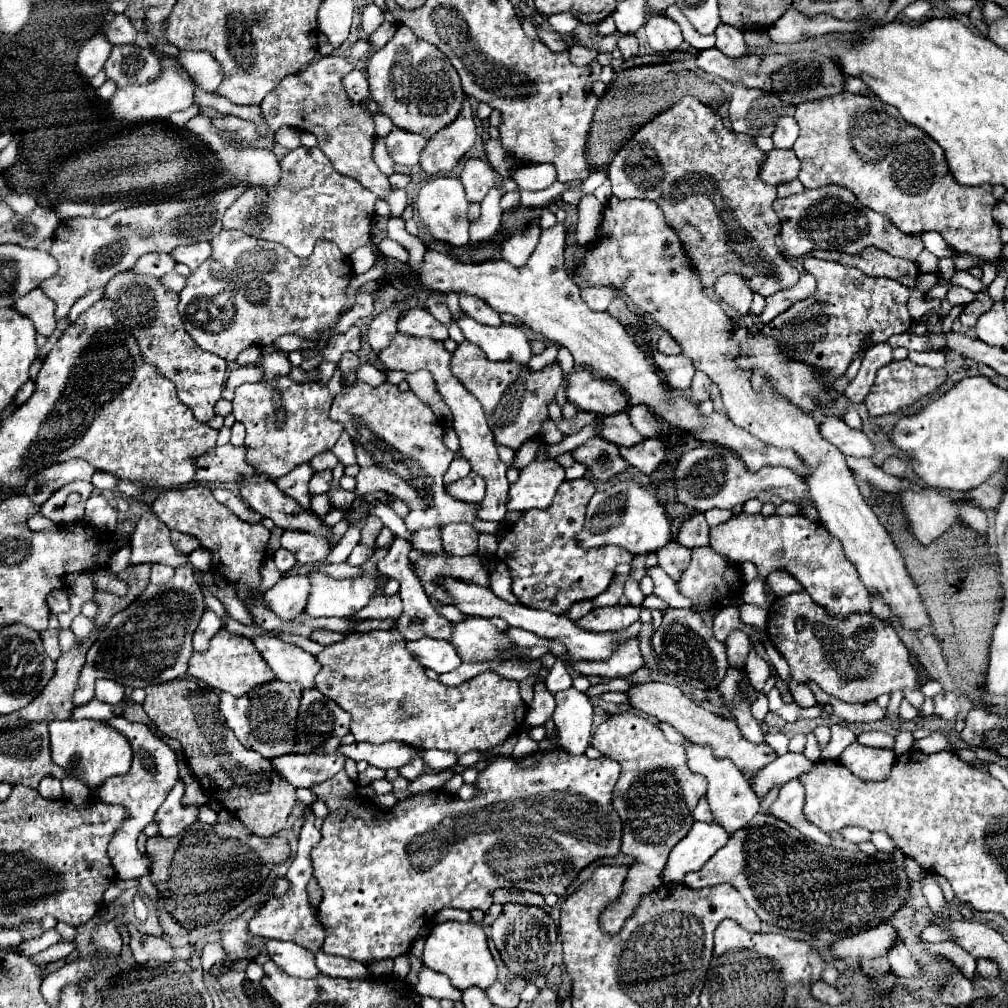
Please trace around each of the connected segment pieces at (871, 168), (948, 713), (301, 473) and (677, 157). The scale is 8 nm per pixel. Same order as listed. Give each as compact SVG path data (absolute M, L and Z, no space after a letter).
M841 92L829 100L799 104L795 110L795 120L801 128L801 134L793 150L801 160L799 180L805 188L841 184L849 188L857 196L857 200L861 200L861 204L865 204L873 212L887 216L901 232L923 234L935 230L957 254L971 254L975 258L983 258L997 268L997 274L1003 272L1003 242L999 236L999 226L991 218L991 210L997 202L991 192L991 186L969 188L957 184L945 164L941 146L929 136L925 136L925 132L919 132L919 128L905 124L897 108L877 100L875 96L857 96Z
M941 692L933 700L935 700L935 716L947 718L947 720L953 718L961 708L959 698L953 692Z
M299 464L297 468L293 468L289 474L277 478L277 488L281 488L281 492L285 492L287 496L295 498L303 508L309 508L309 480L313 476L313 468L309 464Z
M685 96L673 108L641 126L627 140L609 164L609 182L615 198L655 200L663 208L667 222L681 230L683 244L693 256L693 266L701 272L701 284L705 284L705 288L711 288L721 274L733 270L747 280L753 292L767 298L779 290L795 286L797 270L783 258L775 242L779 236L779 220L771 204L777 198L777 192L775 186L765 184L757 176L761 156L763 152L749 136L725 128L721 116L713 108L693 96Z

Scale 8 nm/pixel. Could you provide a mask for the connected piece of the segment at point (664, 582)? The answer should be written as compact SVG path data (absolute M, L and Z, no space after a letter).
M659 566L647 570L646 574L653 579L653 584L655 584L653 594L659 596L663 602L667 602L673 608L685 608L685 606L689 608L691 606L691 602L677 592L675 582Z

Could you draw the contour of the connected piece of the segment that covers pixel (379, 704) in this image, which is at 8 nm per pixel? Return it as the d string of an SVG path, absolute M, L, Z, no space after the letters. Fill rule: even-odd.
M397 628L349 634L341 642L327 644L317 654L317 662L323 670L315 678L315 688L351 714L351 734L355 736L355 742L383 744L389 740L399 740L413 748L437 748L453 752L457 758L461 758L471 750L487 752L505 744L505 740L513 736L525 722L527 706L523 706L519 696L519 682L501 678L493 672L477 674L459 686L445 686L437 680L429 680L423 666L407 652L407 642Z

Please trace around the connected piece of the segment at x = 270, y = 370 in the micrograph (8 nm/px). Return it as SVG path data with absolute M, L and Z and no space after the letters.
M269 352L261 360L261 366L265 370L265 378L275 378L275 376L287 376L289 374L289 360L287 354L283 352Z

